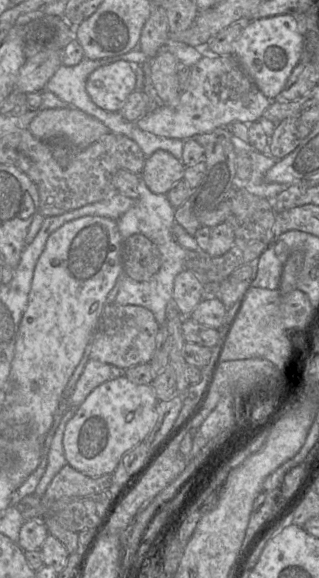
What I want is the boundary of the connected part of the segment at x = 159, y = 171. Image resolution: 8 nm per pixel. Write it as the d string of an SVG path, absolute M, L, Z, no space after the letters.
M157 150L146 157L141 177L155 194L167 194L184 177L185 166L171 153Z

